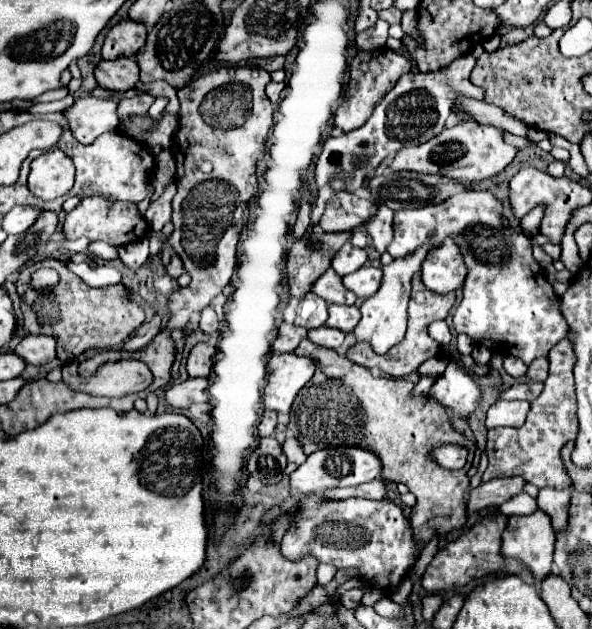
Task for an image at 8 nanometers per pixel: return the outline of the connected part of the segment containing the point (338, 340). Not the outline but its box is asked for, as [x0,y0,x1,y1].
[307,327,345,349]

